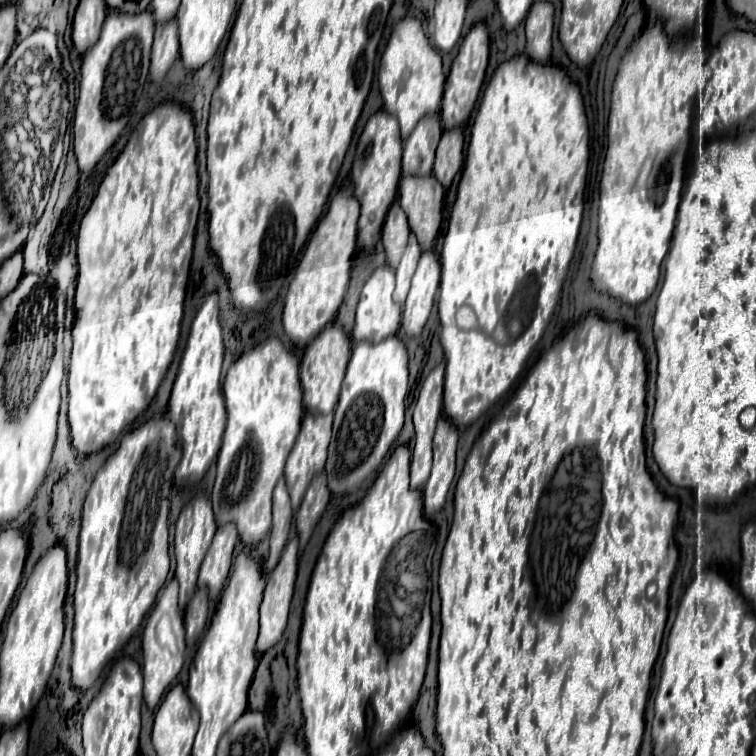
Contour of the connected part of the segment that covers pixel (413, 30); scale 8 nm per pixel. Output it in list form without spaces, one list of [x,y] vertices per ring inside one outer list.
[[[404,18],[400,20],[382,52],[380,58],[380,70],[378,70],[378,88],[380,96],[384,100],[384,108],[388,114],[392,114],[398,120],[400,136],[406,140],[414,128],[414,124],[426,116],[436,114],[440,110],[442,102],[442,90],[444,90],[444,72],[442,72],[442,60],[436,54],[436,50],[430,46],[420,20],[416,18]]]

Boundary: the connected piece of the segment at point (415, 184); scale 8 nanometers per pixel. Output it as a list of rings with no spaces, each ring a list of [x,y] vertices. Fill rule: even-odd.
[[[402,176],[398,184],[400,208],[408,216],[412,234],[422,248],[432,248],[442,220],[444,188],[432,176]]]

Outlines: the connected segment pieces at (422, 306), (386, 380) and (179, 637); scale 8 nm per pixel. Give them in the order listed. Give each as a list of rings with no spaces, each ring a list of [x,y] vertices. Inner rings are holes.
[[[422,250],[418,268],[412,276],[410,292],[402,310],[402,328],[408,336],[420,336],[430,316],[440,282],[440,262],[432,250]]]
[[[398,336],[378,344],[354,342],[352,356],[334,412],[332,442],[326,460],[326,478],[332,494],[346,494],[374,478],[404,424],[404,396],[408,392],[408,354]]]
[[[170,580],[158,594],[154,610],[148,616],[148,622],[144,626],[144,636],[142,636],[142,652],[144,652],[144,666],[142,666],[142,676],[144,676],[144,702],[148,708],[156,708],[162,694],[170,686],[170,682],[178,676],[184,664],[184,624],[182,624],[182,614],[178,610],[178,582]]]

